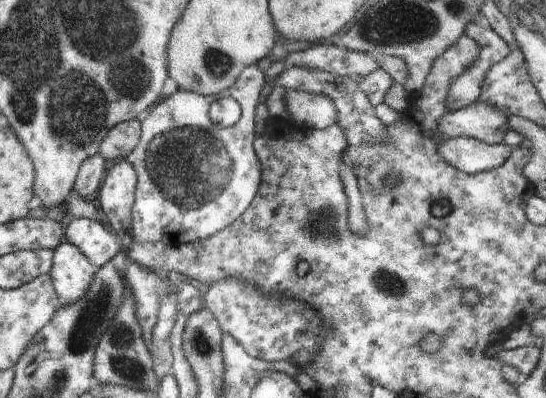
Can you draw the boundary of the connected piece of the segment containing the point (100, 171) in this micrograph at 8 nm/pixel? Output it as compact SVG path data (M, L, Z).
M99 152L84 160L75 178L74 192L86 198L98 191L105 178L108 164Z

